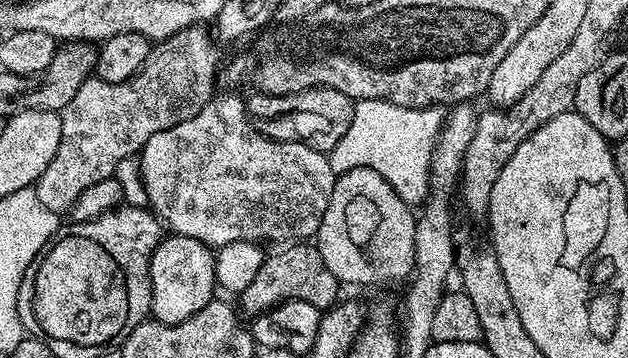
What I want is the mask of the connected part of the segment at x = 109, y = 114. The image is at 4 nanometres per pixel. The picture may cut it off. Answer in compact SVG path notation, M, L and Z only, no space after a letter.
M203 27L187 28L168 40L155 45L144 68L126 82L111 84L90 78L82 82L78 94L70 98L62 118L62 142L58 142L58 154L50 166L36 179L35 190L42 206L57 214L67 213L78 202L79 195L103 179L115 177L116 168L122 161L135 157L141 148L162 130L178 122L186 122L209 104L218 88L218 69L221 67L220 52L212 45L213 37L204 33Z

